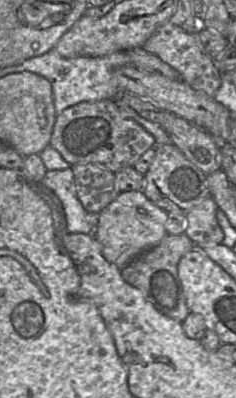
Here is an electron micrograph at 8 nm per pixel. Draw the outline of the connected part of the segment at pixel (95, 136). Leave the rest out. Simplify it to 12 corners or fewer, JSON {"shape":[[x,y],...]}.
{"shape":[[115,100],[57,115],[49,145],[116,173],[155,139]]}

